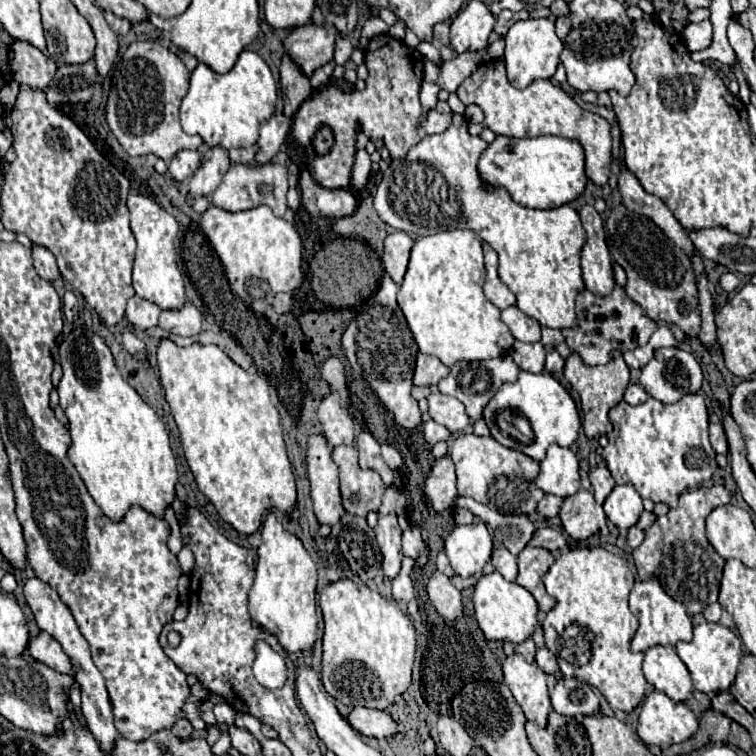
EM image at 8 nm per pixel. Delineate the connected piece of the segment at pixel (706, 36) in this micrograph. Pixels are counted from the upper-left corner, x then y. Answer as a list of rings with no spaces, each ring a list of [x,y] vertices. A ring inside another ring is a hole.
[[[708,19],[701,23],[691,23],[691,25],[685,25],[683,35],[685,35],[685,43],[689,51],[701,51],[711,45],[713,25]]]

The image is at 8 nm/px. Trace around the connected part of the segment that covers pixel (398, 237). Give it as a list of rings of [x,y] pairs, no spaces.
[[[393,231],[385,237],[385,249],[383,249],[381,261],[383,261],[385,273],[395,283],[403,281],[411,247],[413,247],[413,239],[405,231]]]

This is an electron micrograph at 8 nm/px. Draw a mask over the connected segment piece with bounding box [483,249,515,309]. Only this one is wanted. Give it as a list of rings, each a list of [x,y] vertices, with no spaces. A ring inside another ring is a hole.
[[[493,249],[485,253],[485,269],[487,269],[485,285],[483,285],[485,297],[499,309],[507,309],[507,307],[515,305],[515,295],[497,277],[497,253]]]

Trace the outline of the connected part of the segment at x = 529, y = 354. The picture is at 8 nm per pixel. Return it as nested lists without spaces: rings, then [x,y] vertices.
[[[515,341],[511,349],[513,361],[531,373],[541,373],[545,369],[545,347],[543,343],[523,343]]]

